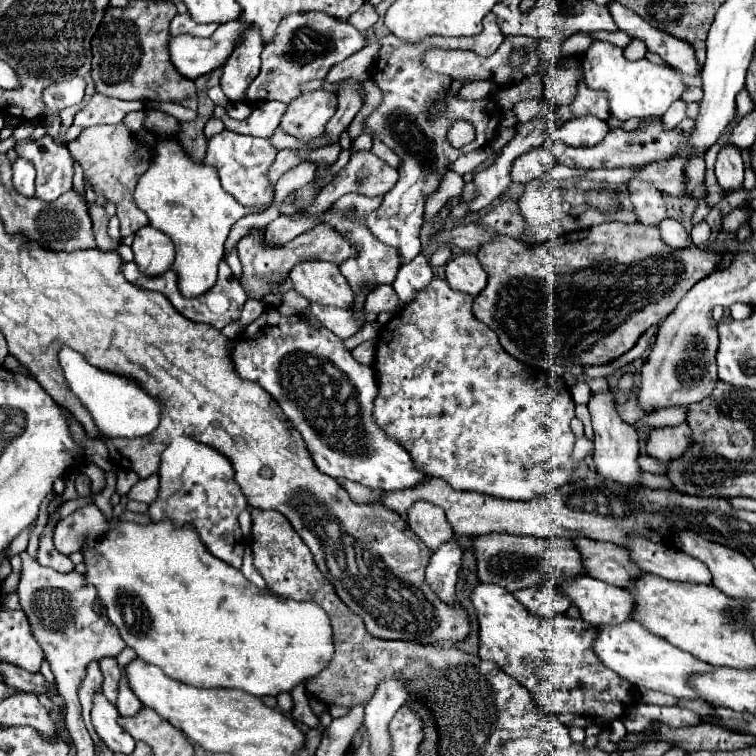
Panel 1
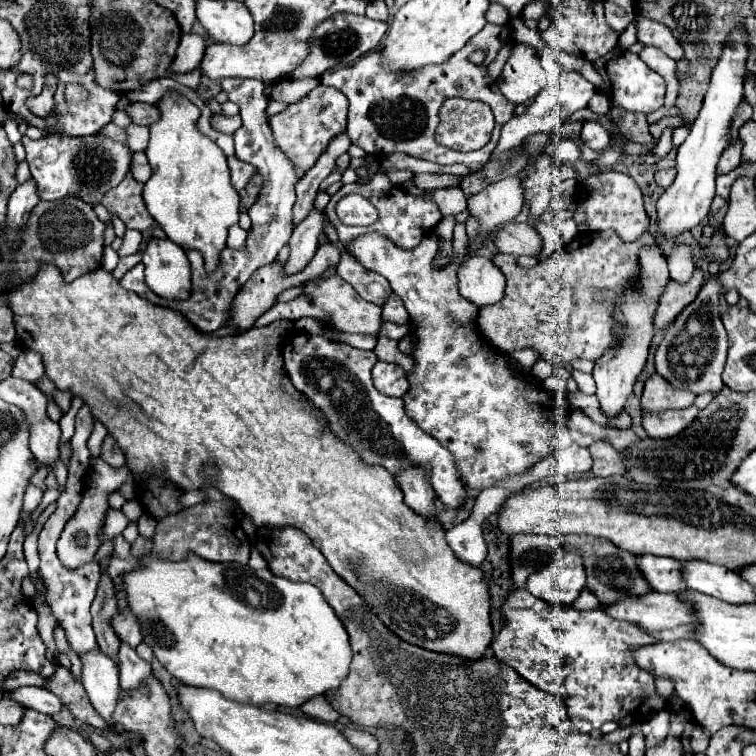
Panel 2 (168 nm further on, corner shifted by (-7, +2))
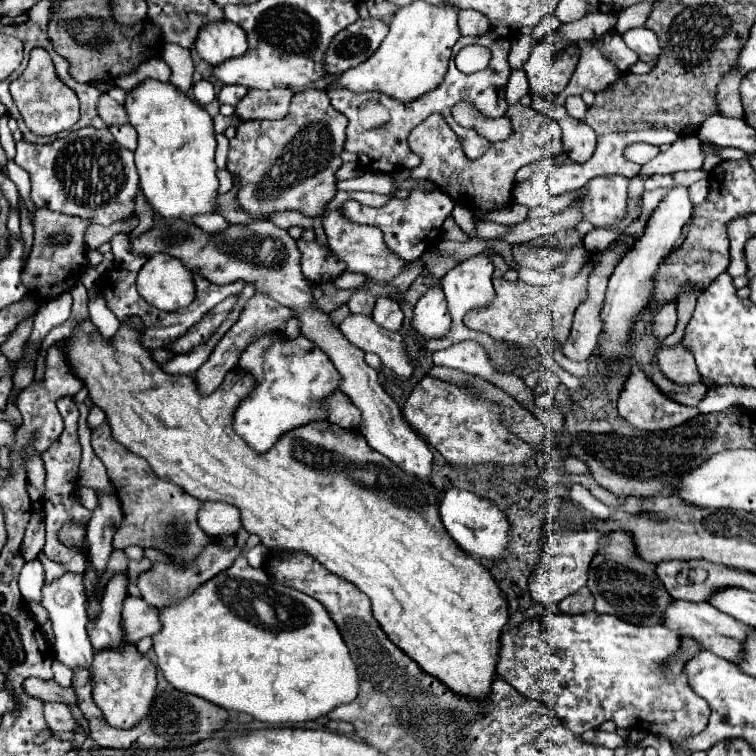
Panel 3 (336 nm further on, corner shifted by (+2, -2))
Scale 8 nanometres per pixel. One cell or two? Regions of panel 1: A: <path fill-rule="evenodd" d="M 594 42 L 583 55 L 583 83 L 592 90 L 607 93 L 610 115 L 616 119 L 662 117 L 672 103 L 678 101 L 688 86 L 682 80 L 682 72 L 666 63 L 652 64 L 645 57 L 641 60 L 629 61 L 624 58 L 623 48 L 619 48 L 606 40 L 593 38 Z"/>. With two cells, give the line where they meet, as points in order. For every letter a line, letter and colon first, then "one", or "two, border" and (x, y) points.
A: one

